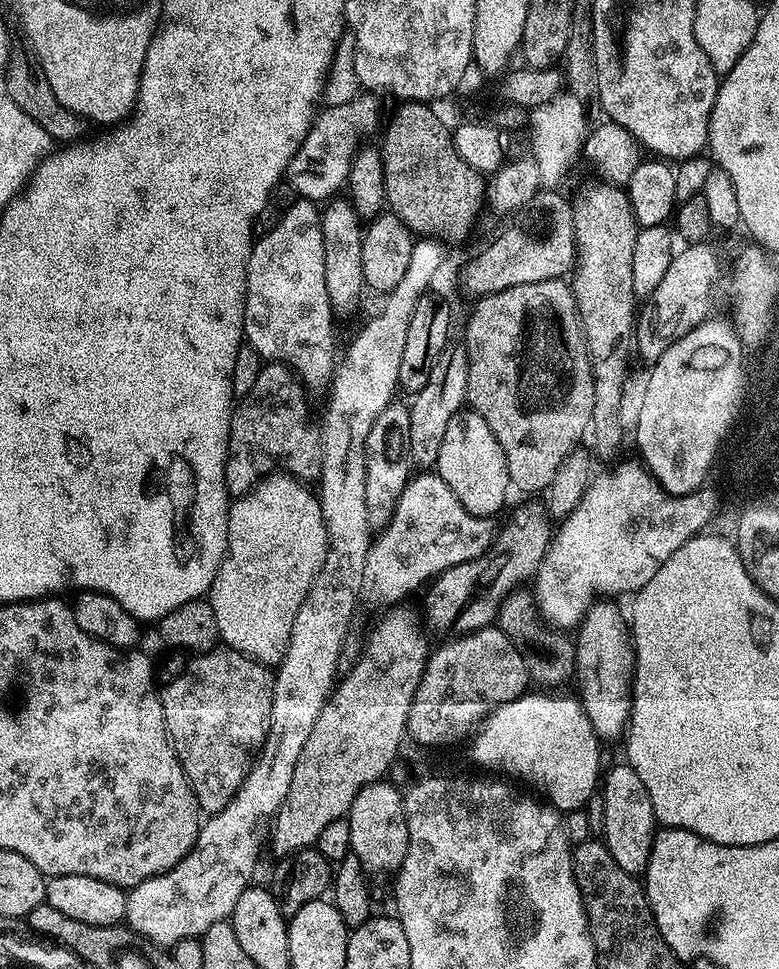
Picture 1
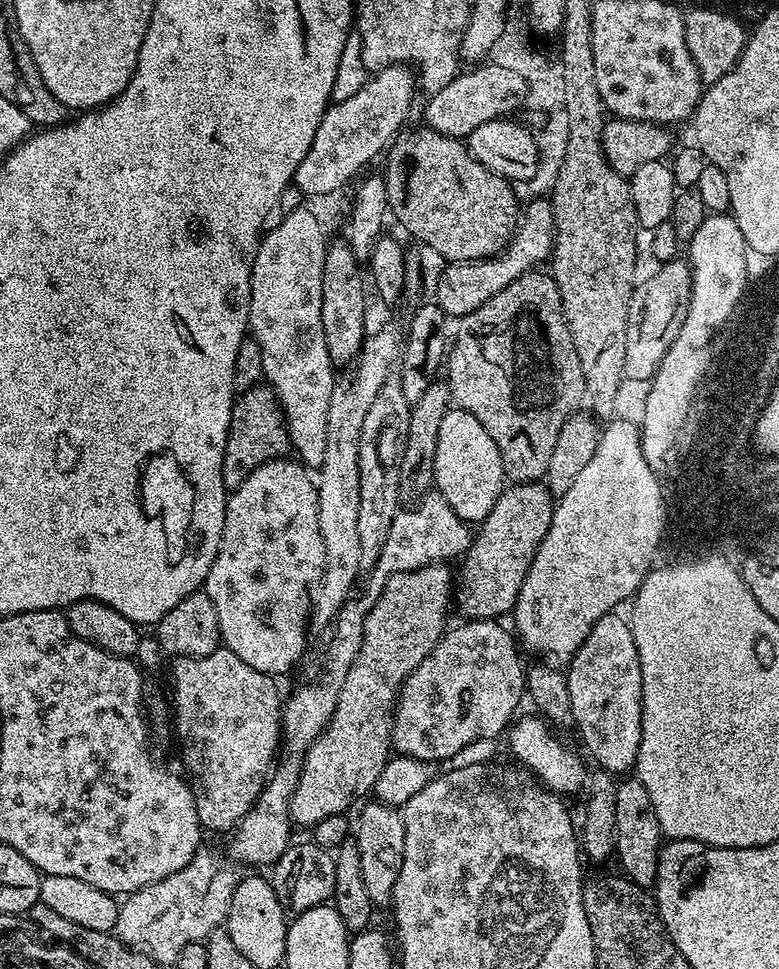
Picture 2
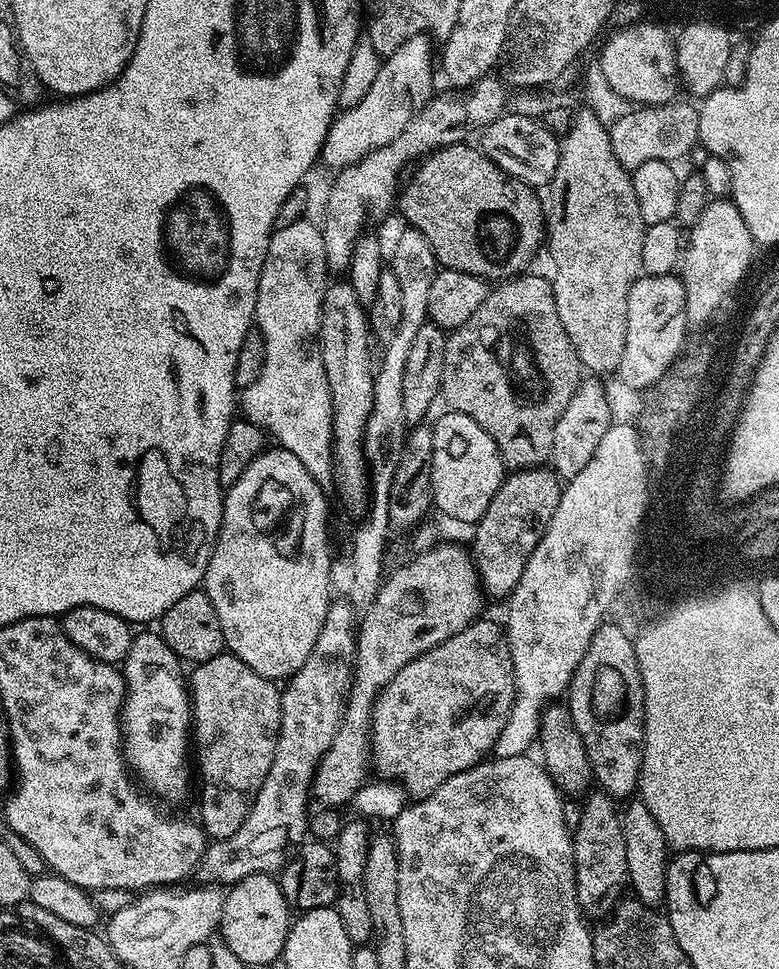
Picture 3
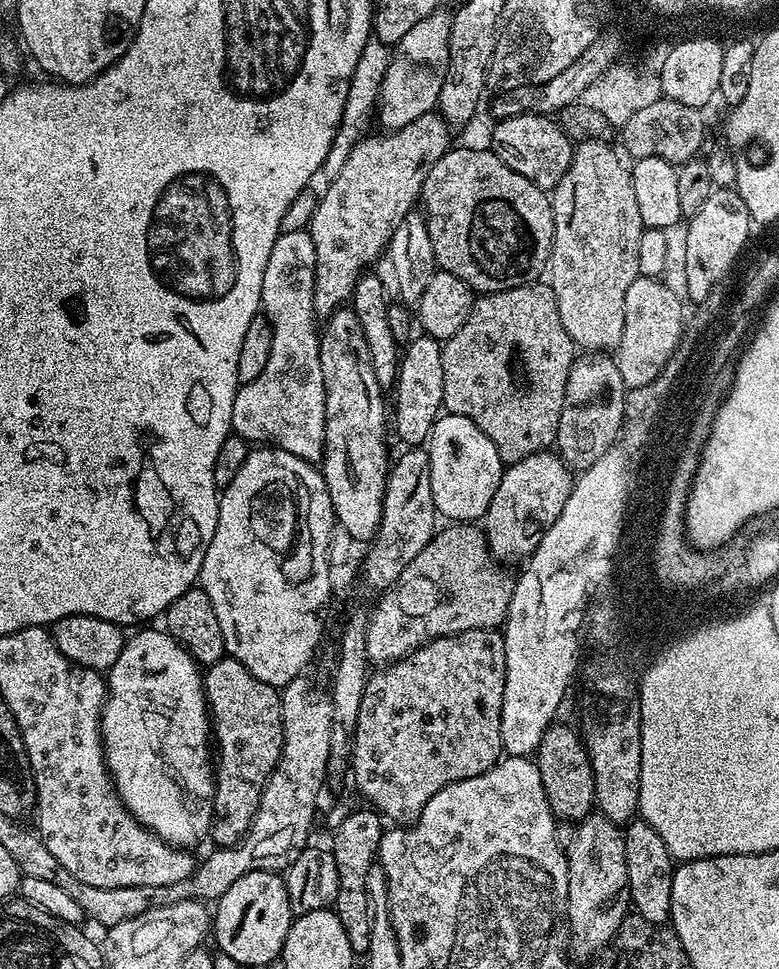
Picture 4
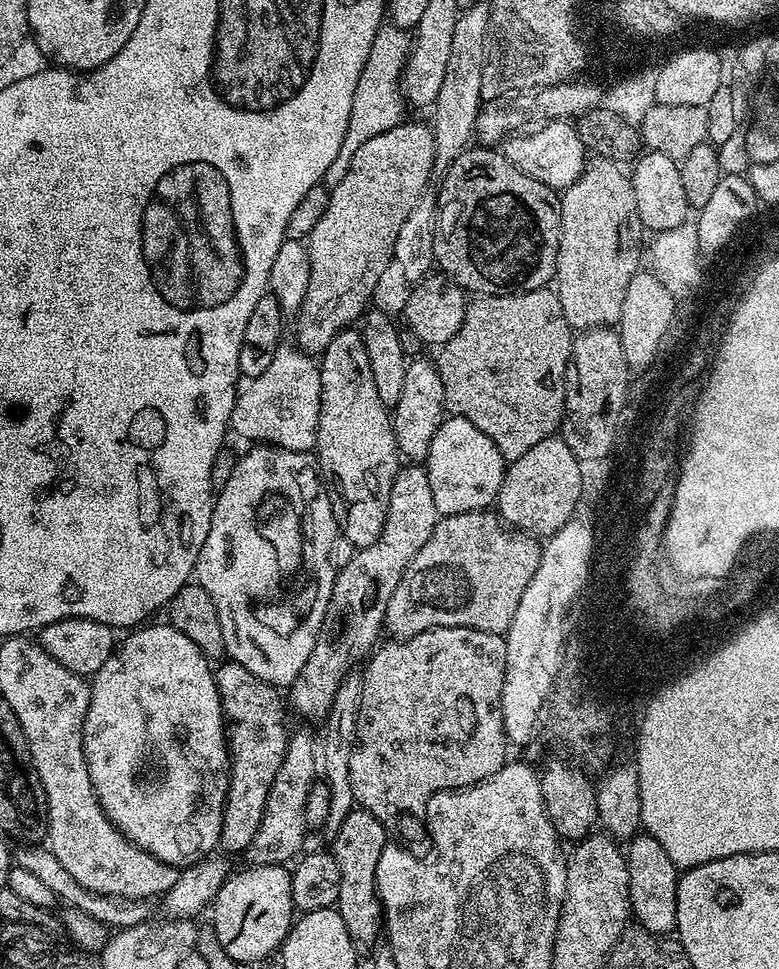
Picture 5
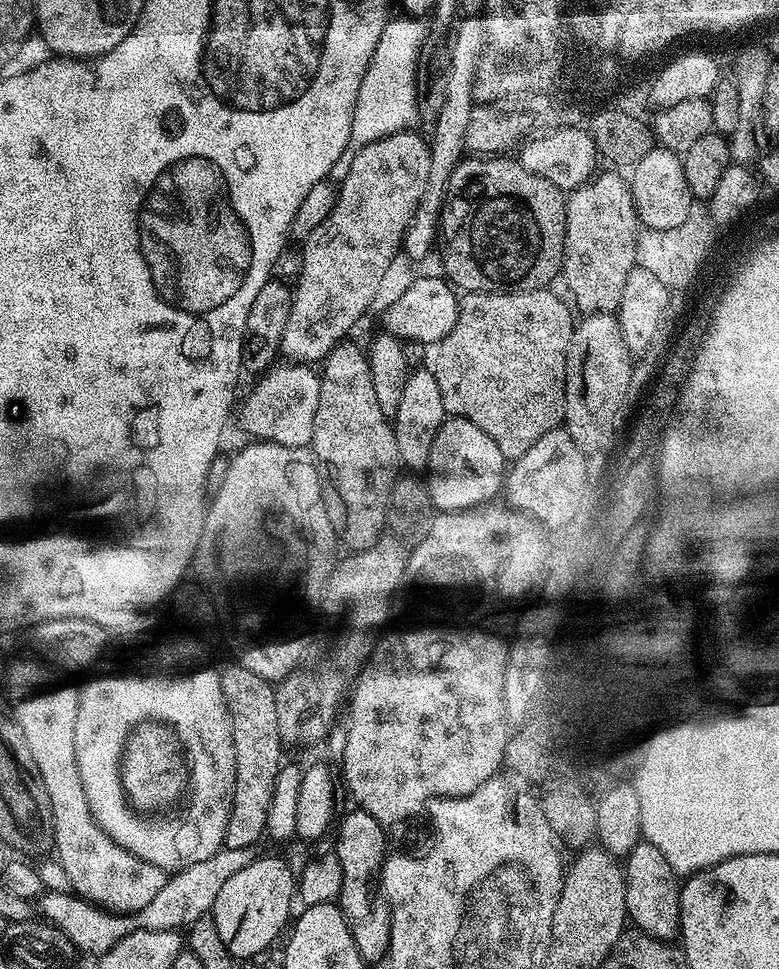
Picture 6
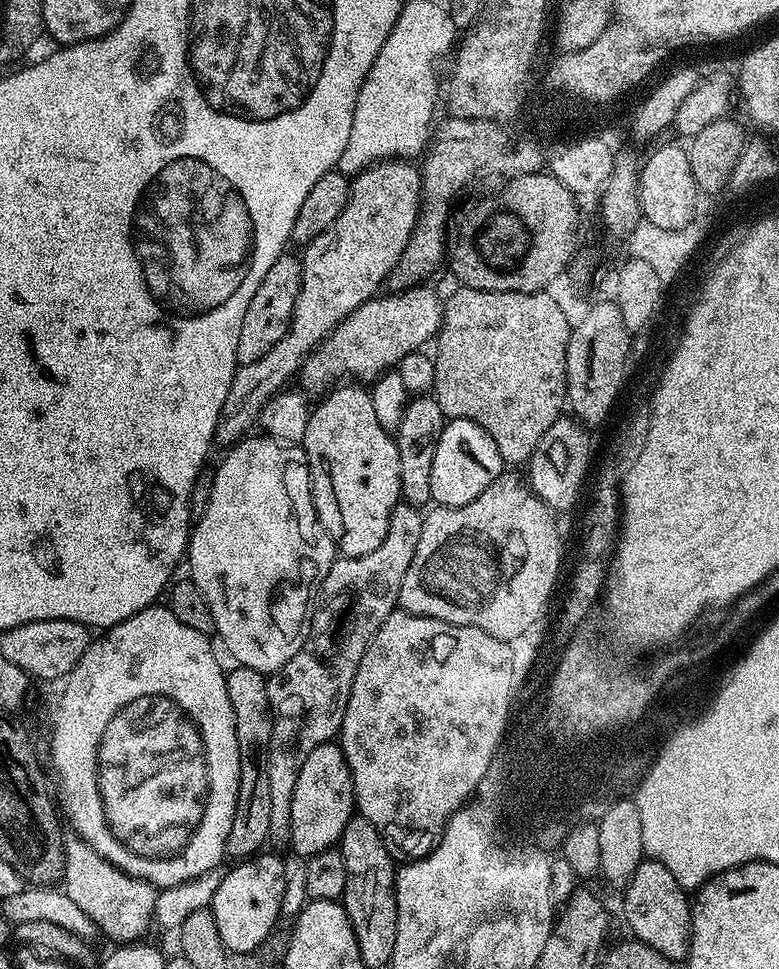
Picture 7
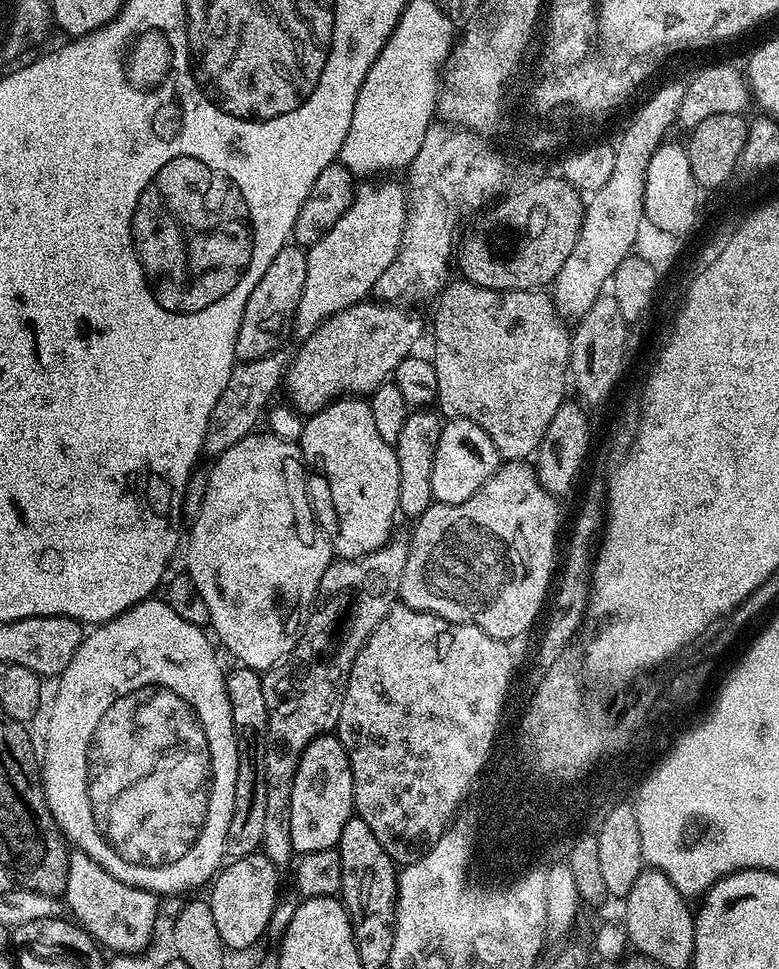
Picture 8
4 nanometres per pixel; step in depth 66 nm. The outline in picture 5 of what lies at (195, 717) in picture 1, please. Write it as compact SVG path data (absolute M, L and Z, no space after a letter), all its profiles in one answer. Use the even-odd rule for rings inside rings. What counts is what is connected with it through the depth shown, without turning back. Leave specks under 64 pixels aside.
M224 662L221 668L215 669L214 675L226 721L230 761L219 847L244 854L254 842L258 826L262 826L266 798L270 794L270 786L274 786L274 774L278 774L278 766L282 766L282 758L288 749L290 728L284 725L286 704L277 689L250 674L246 666Z

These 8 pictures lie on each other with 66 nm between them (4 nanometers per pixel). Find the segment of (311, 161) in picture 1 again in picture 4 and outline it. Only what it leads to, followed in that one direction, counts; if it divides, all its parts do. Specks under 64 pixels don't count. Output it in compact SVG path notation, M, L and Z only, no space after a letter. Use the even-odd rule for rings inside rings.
M441 6L435 12L426 14L422 22L414 22L414 26L410 26L410 30L406 30L406 34L402 34L400 41L391 49L380 97L376 99L375 115L378 124L380 120L381 129L405 127L439 105L442 82L446 78L452 25L452 12L446 8Z

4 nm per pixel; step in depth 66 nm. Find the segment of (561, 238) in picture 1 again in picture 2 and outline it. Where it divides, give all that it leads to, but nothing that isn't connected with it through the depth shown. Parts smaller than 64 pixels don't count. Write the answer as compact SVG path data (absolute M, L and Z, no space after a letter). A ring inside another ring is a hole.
M532 198L529 204L522 208L522 219L517 227L516 235L505 246L504 250L491 256L489 260L467 260L466 262L451 262L443 265L440 277L436 280L436 296L434 303L443 310L445 317L459 318L478 310L482 302L490 302L498 290L506 290L510 282L525 276L527 272L539 269L540 264L549 259L553 253L556 240L555 214L547 199Z

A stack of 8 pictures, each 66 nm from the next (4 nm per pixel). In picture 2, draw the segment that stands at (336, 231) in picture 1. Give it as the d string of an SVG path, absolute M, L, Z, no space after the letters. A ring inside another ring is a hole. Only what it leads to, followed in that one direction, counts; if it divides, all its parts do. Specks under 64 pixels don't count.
M333 239L325 250L325 266L322 270L322 330L326 334L326 350L330 350L333 365L348 366L360 353L366 335L364 329L364 319L368 316L367 310L364 309L366 276L364 272L360 273L361 261L356 259L347 239L336 239Z

